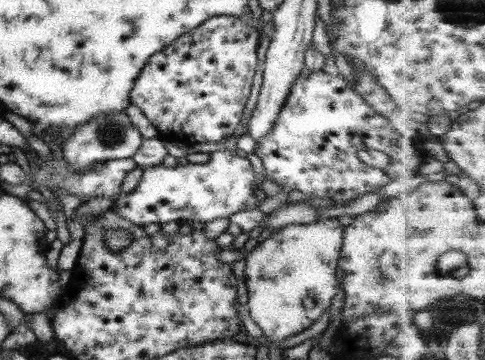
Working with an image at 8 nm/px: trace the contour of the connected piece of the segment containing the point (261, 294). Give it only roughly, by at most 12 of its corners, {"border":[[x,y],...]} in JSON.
{"border":[[335,218],[273,230],[246,255],[267,341],[315,323],[337,291]]}

